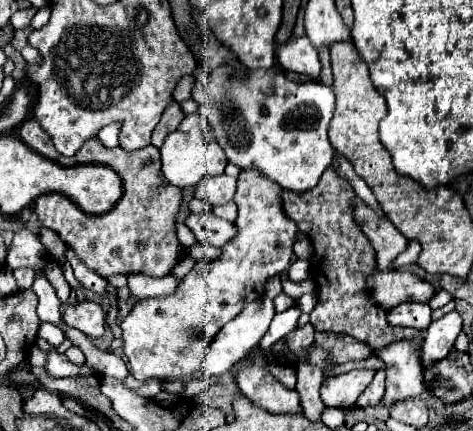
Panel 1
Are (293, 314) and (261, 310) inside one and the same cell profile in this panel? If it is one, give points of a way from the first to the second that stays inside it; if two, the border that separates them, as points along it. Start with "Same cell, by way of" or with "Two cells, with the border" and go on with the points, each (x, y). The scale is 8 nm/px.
Two cells, with the border (260, 344), (261, 339), (269, 330), (270, 324), (272, 323), (273, 317), (276, 315), (276, 313)

